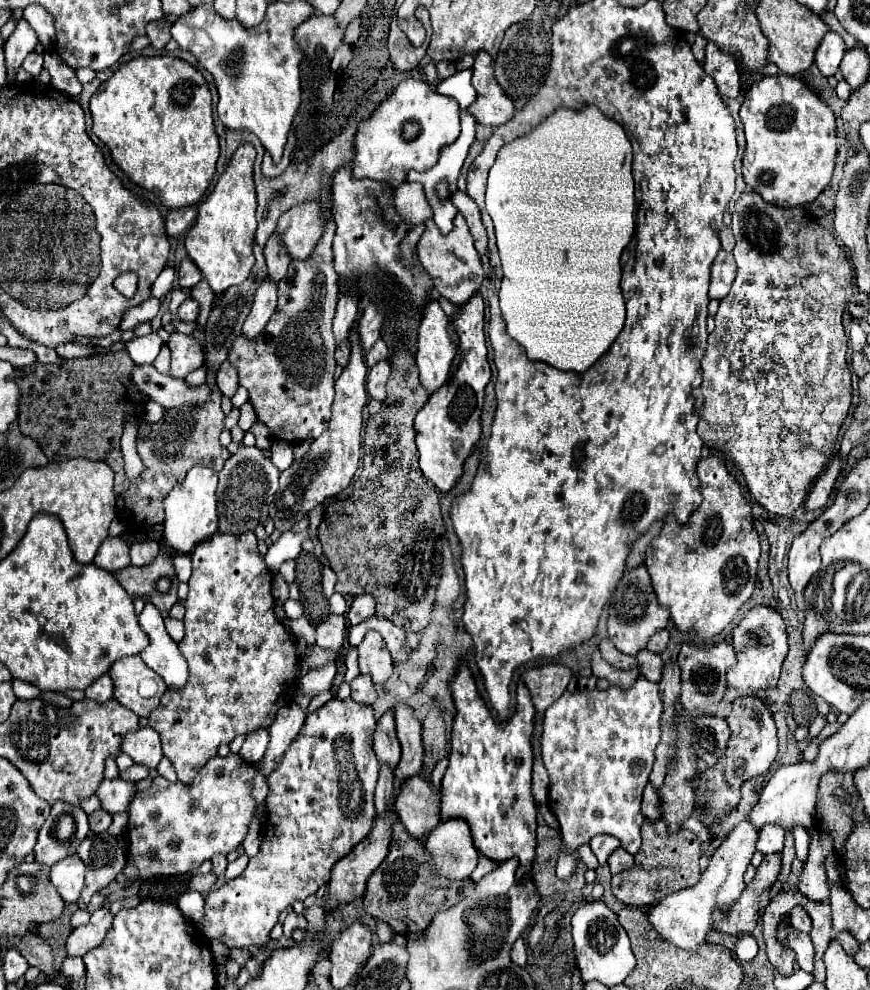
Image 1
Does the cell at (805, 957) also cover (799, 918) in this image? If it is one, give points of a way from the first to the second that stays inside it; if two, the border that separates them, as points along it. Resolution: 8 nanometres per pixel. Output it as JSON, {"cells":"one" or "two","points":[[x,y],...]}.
{"cells":"two","points":[[788,921],[792,924],[792,927],[794,927],[796,931],[809,935]]}

